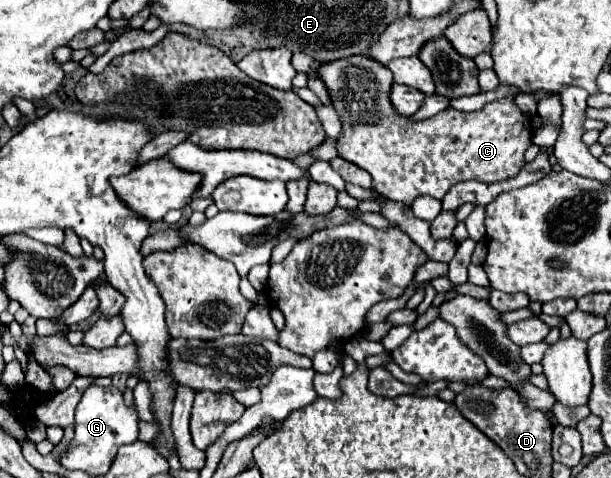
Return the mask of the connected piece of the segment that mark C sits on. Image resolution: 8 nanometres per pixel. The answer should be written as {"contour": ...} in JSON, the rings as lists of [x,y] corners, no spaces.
{"contour":[[[366,54],[320,64],[320,78],[326,84],[332,106],[340,112],[342,120],[342,132],[336,138],[338,156],[364,168],[372,176],[372,190],[396,202],[412,204],[412,200],[422,194],[442,200],[444,194],[462,180],[480,180],[490,184],[512,178],[524,166],[524,152],[532,146],[532,130],[526,124],[530,118],[524,118],[512,98],[494,100],[476,112],[446,108],[432,118],[412,120],[410,116],[400,116],[390,102],[390,90],[394,84],[392,72],[384,64],[376,64],[376,60]]]}

